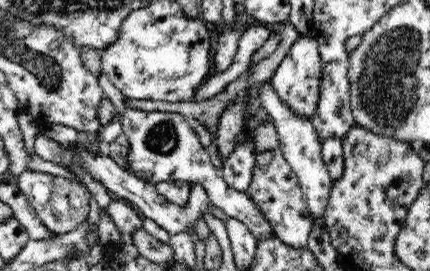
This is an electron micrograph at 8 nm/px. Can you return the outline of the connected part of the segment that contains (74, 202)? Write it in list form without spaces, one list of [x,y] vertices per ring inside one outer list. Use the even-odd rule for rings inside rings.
[[[27,168],[22,174],[19,174],[17,185],[28,197],[29,203],[35,208],[35,213],[42,224],[54,235],[66,234],[88,218],[91,192],[76,179],[32,172]]]

